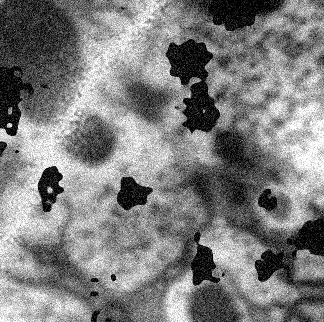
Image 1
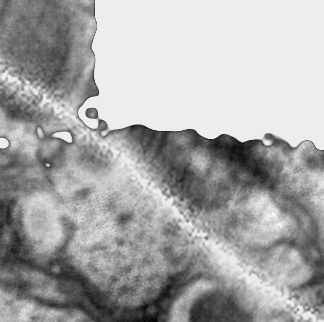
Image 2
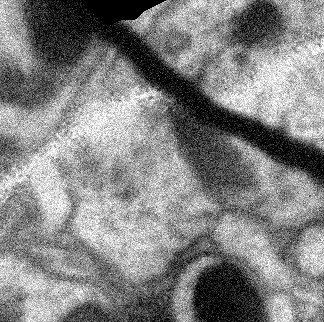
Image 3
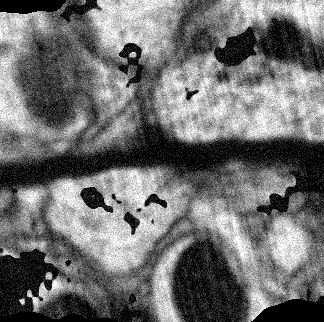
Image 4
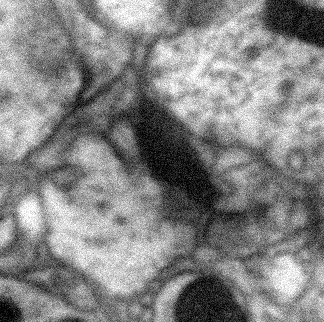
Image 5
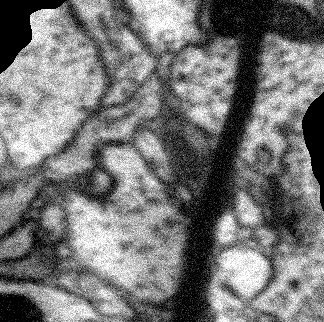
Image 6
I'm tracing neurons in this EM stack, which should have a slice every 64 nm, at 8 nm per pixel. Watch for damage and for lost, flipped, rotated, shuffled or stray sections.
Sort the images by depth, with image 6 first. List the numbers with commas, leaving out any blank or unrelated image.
6, 5, 4, 3, 2, 1

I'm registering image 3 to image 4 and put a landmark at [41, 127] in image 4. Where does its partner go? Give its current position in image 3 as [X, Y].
[45, 64]

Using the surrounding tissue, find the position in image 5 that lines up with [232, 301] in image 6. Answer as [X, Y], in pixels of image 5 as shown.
[268, 308]

